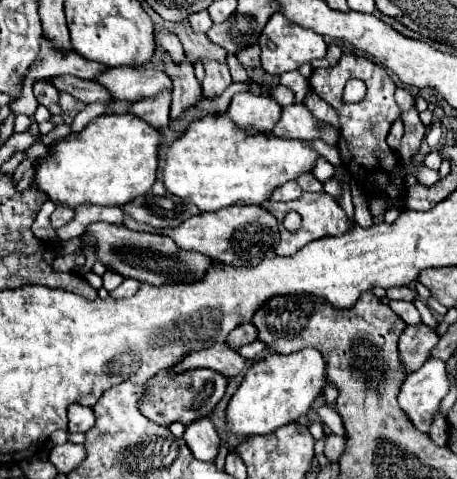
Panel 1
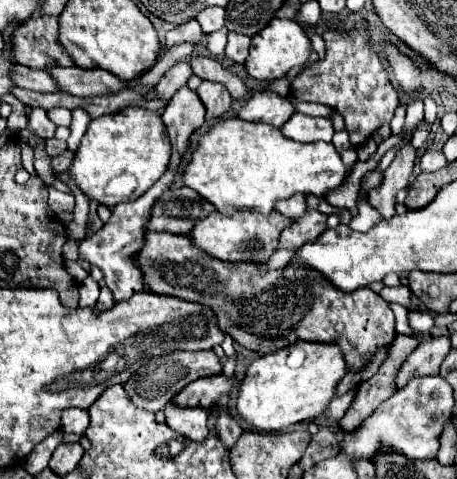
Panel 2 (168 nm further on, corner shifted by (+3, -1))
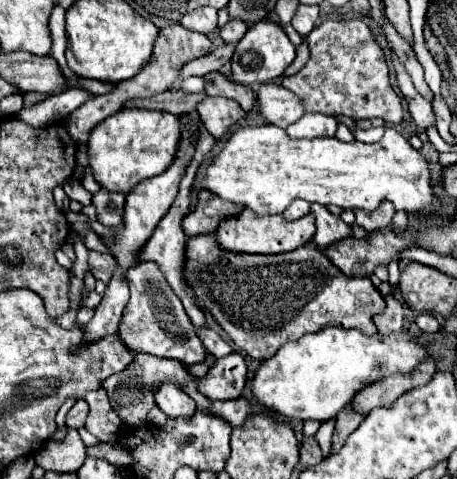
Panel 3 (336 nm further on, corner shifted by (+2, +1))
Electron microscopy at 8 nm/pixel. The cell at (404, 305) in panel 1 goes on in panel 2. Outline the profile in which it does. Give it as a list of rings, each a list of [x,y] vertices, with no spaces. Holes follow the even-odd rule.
[[[409,312],[409,326],[415,332],[429,332],[433,328],[433,316],[427,312]]]

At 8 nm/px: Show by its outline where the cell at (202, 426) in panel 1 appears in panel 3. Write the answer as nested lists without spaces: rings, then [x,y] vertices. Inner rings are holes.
[[[162,382],[154,392],[154,400],[156,406],[170,418],[190,418],[196,410],[196,402],[172,382]]]

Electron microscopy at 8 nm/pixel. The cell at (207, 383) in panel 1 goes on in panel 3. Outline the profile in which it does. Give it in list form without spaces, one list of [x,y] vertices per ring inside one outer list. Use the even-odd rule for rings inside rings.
[[[232,352],[220,360],[208,370],[208,374],[198,380],[198,390],[214,400],[236,400],[242,394],[242,388],[246,384],[246,362],[242,360],[242,354]]]

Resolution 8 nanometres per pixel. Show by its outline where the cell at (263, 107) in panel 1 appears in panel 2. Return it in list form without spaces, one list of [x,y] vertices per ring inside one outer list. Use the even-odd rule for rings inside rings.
[[[255,92],[237,116],[249,122],[263,122],[281,128],[291,114],[293,106],[289,98],[281,98],[275,92]]]

